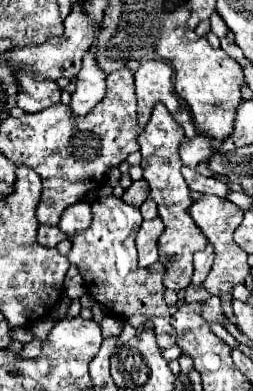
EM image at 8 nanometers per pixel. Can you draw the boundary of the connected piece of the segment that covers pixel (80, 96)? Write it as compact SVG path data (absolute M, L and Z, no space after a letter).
M92 44L84 56L82 70L76 76L76 92L72 94L70 108L74 114L88 114L106 94L106 72L96 62L96 46Z

